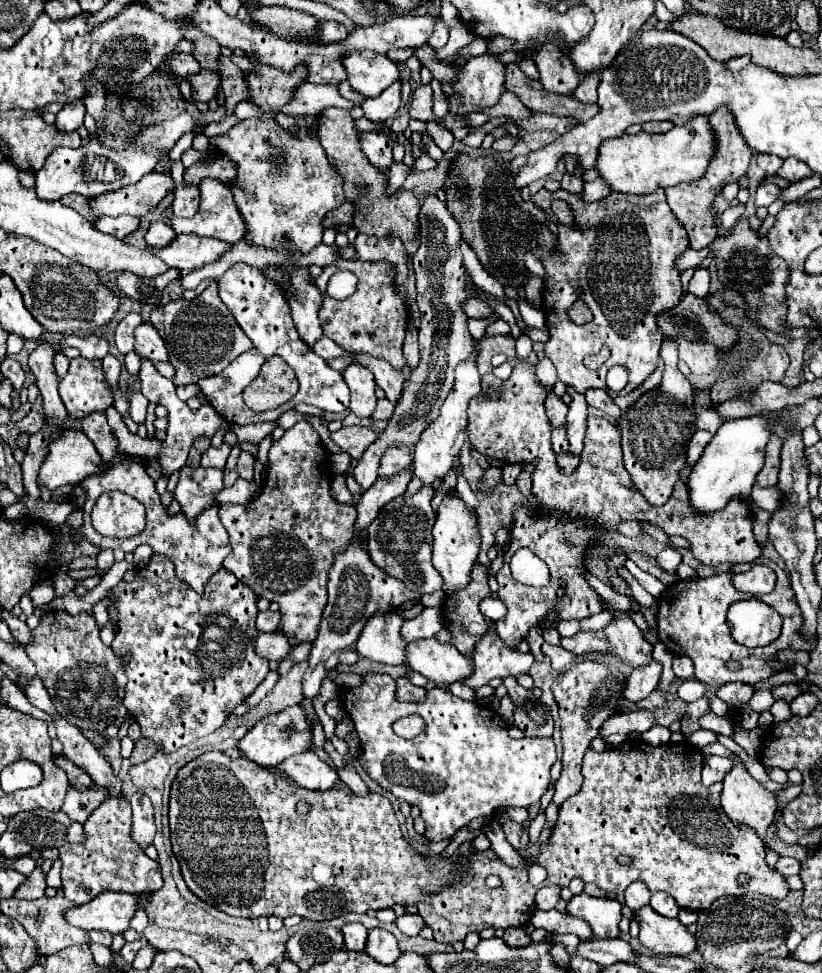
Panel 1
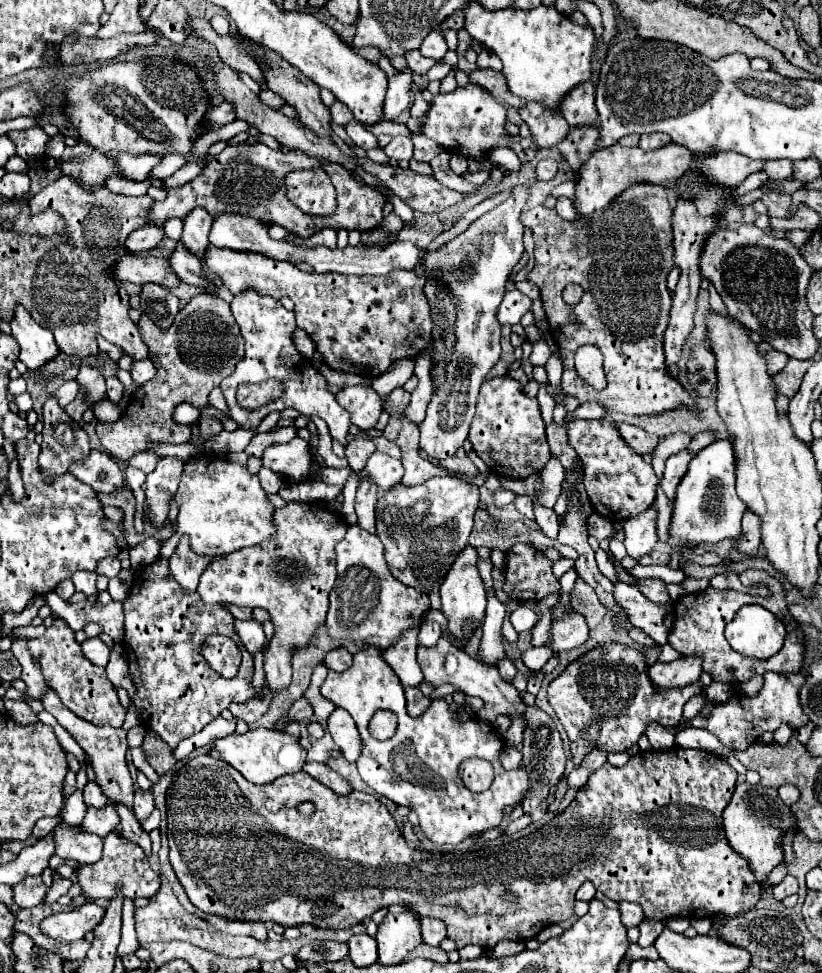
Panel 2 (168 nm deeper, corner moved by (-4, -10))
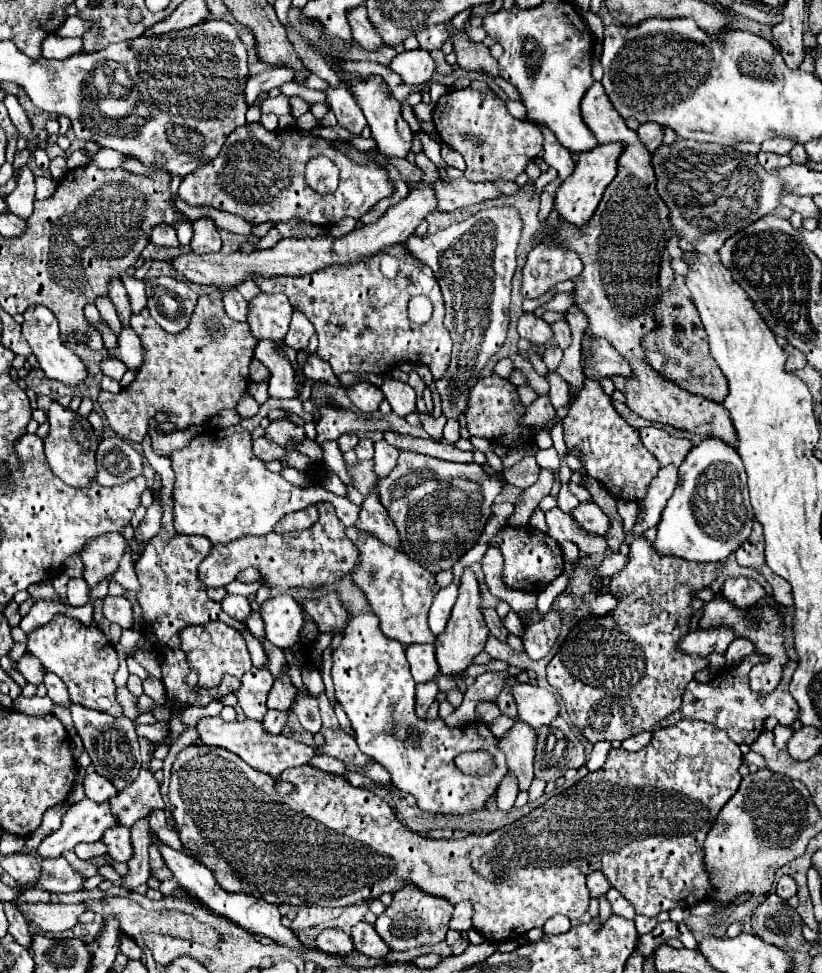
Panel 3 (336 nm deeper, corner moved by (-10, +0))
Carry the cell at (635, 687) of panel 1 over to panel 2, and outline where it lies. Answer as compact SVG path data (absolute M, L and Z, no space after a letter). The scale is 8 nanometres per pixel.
M680 656L674 662L656 662L650 666L648 674L656 688L674 688L696 682L702 674L700 656Z

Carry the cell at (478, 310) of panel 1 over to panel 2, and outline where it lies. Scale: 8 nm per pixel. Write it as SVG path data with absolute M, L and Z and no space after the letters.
M520 290L506 292L500 310L498 310L498 322L500 324L518 324L520 318L530 310L532 300L524 296Z

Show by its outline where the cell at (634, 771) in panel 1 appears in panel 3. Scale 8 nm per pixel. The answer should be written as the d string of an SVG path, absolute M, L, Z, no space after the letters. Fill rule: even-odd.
M680 720L674 726L668 728L658 728L652 736L652 742L642 748L640 752L626 752L624 748L618 750L610 750L608 752L608 760L606 764L596 770L590 772L586 778L582 778L580 782L576 782L572 788L552 796L544 806L532 810L528 816L516 820L514 824L508 824L500 830L494 830L490 834L472 834L466 836L462 840L430 840L424 838L412 830L408 830L404 824L400 824L400 820L396 818L396 812L390 808L388 802L384 802L380 796L372 794L366 788L356 788L352 786L344 776L334 776L328 772L322 772L310 764L306 766L298 766L298 768L290 768L286 772L282 772L280 780L292 782L296 786L296 792L290 796L278 796L274 790L274 778L268 774L262 774L258 770L252 770L244 760L238 760L238 756L234 756L228 750L222 748L214 748L214 746L206 746L206 744L194 744L184 748L172 766L172 778L170 778L170 812L172 818L176 822L176 830L180 834L182 846L186 852L190 852L200 864L206 864L206 868L210 868L210 872L214 874L216 882L220 884L222 890L226 892L234 892L234 894L248 894L256 900L264 900L268 904L290 904L290 906L354 906L354 904L362 904L366 900L376 900L386 892L398 892L404 886L416 886L418 890L436 896L436 898L444 898L450 904L452 902L470 902L474 908L472 914L472 928L478 930L488 942L504 942L504 940L516 940L516 936L524 936L530 928L542 928L544 922L548 918L552 918L554 914L564 914L570 920L582 917L588 910L590 899L590 892L586 888L586 876L594 870L600 870L602 874L606 874L606 880L622 892L622 896L626 896L634 908L636 914L648 916L648 918L656 918L660 912L670 912L672 908L692 908L698 902L702 902L706 896L712 896L714 886L710 884L710 872L706 868L704 862L704 840L710 832L710 828L716 822L718 812L722 810L722 806L732 798L732 794L738 790L740 786L740 768L742 764L742 752L738 748L736 742L732 742L728 738L726 732L722 732L720 728L714 728L706 722L700 720ZM648 832L648 834L646 834ZM476 856L482 858L480 866L476 868ZM478 876L484 878L490 886L488 890L482 888L480 896L478 896ZM480 900L480 902L478 902Z

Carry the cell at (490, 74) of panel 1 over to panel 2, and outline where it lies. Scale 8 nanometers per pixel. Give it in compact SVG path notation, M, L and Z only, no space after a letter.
M468 84L464 88L456 88L450 94L436 94L434 106L428 112L428 120L424 124L424 134L438 142L446 152L458 154L470 160L486 160L488 152L500 146L510 148L508 132L506 132L506 110L500 106L492 94L476 84Z

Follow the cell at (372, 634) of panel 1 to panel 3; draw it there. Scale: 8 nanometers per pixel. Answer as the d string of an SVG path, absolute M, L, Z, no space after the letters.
M410 644L406 648L406 658L410 662L410 670L416 682L434 680L440 672L432 644Z

